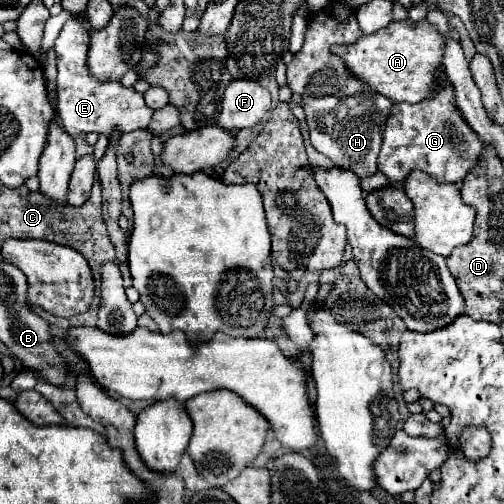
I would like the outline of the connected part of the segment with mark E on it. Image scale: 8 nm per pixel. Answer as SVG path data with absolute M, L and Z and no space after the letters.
M72 18L64 24L54 50L56 50L58 116L62 126L70 136L80 136L88 132L112 136L114 132L134 132L146 128L152 120L152 110L146 106L142 94L134 88L126 88L122 82L100 82L88 72L88 42L90 42L90 22L80 22Z

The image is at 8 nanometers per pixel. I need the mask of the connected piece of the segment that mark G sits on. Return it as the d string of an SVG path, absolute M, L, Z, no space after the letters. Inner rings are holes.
M448 80L442 82L442 90L418 104L394 104L386 122L384 142L378 156L378 170L388 176L392 184L402 184L412 170L432 174L438 182L460 184L462 178L474 168L482 154L482 142L472 128L464 122L454 108L454 90Z

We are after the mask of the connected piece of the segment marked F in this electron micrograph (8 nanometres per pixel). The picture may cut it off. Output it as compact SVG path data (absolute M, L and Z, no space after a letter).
M232 80L224 90L218 126L230 132L254 128L270 110L270 92L252 80Z

